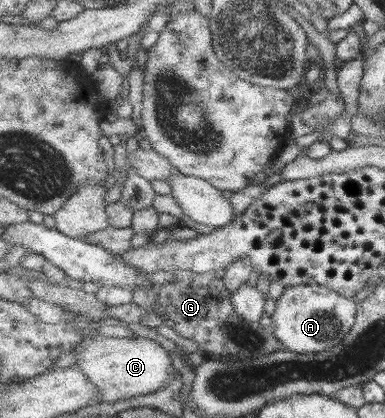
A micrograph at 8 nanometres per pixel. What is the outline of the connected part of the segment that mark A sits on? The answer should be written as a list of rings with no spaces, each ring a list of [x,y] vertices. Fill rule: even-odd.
[[[324,286],[288,287],[276,301],[275,311],[270,316],[274,334],[284,344],[283,348],[297,353],[313,353],[341,346],[346,335],[357,323],[358,303],[352,297],[342,296]]]

